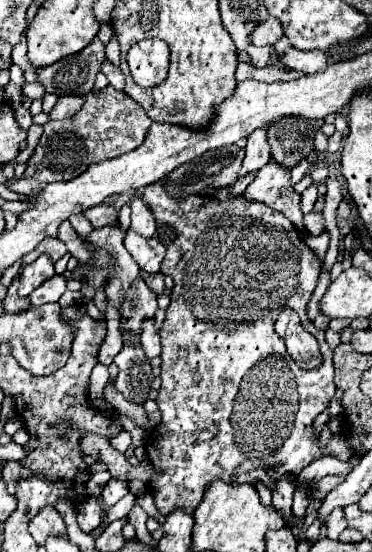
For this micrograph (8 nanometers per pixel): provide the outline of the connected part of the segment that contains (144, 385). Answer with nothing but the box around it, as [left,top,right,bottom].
[114,334,152,404]

